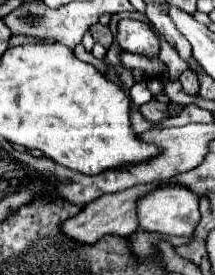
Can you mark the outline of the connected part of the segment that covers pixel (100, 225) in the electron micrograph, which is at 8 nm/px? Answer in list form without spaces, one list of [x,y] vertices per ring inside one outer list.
[[[143,184],[143,186],[133,186],[127,188],[123,192],[115,192],[115,194],[105,194],[93,202],[89,202],[79,216],[71,216],[65,222],[61,222],[61,232],[81,244],[95,244],[97,240],[101,240],[107,234],[113,236],[121,236],[127,238],[131,232],[137,230],[137,220],[135,220],[135,200],[139,196],[143,196],[149,188],[153,188],[155,184]]]

